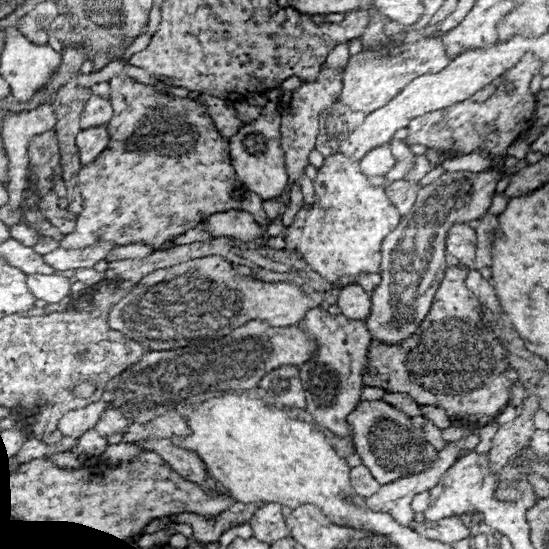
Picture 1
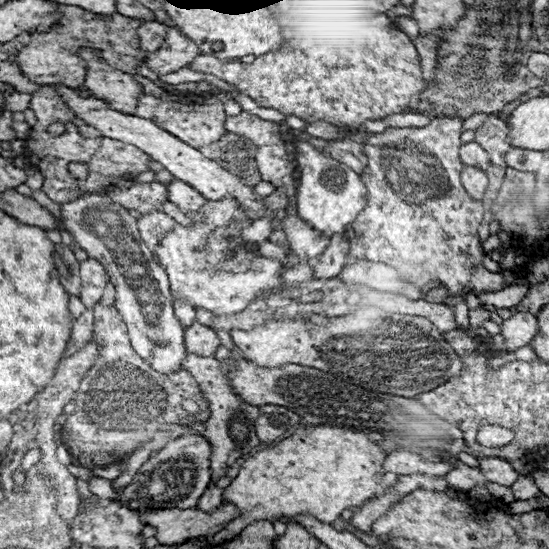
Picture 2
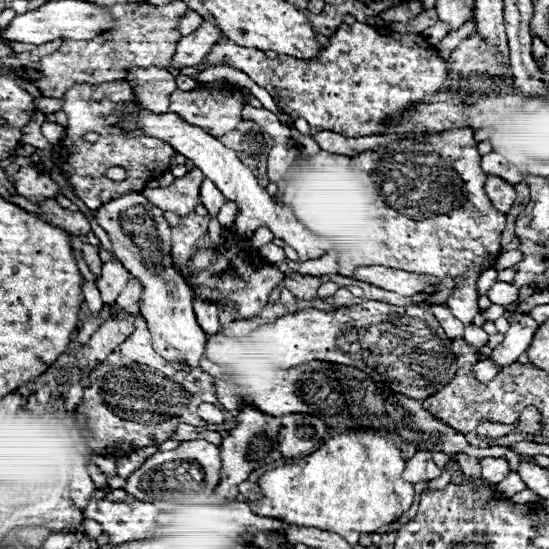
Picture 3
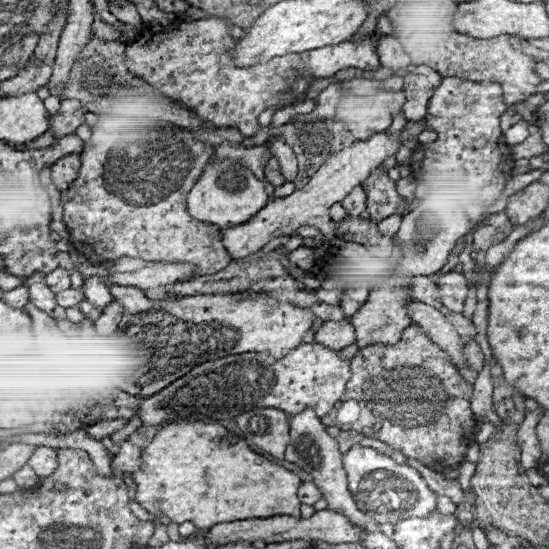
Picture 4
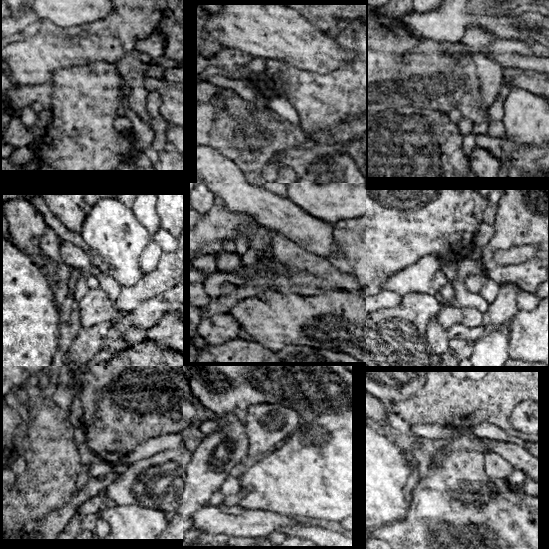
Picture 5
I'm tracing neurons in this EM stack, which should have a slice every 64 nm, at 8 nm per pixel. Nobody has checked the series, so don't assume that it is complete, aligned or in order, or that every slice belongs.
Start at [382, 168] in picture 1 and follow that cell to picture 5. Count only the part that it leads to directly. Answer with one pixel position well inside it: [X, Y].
[202, 199]

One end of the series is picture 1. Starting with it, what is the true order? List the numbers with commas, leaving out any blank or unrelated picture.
1, 2, 3, 4, 5

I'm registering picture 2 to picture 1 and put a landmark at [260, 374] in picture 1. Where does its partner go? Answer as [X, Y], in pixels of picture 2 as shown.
[298, 410]

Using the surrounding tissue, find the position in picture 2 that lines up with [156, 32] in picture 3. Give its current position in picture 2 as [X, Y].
[124, 39]

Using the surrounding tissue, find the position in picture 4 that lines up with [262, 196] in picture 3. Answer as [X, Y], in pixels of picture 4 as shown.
[302, 196]

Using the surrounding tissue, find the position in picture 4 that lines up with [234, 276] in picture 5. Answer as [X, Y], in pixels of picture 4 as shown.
[320, 281]

